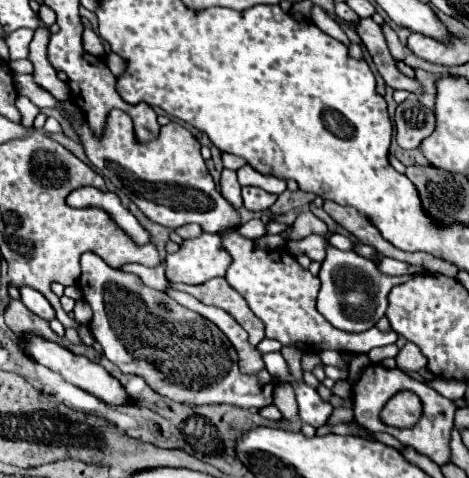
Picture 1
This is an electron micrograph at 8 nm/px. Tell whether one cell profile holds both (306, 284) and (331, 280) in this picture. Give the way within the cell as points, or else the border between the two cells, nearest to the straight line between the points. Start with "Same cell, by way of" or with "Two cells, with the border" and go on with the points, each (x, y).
Two cells, with the border (318, 276), (321, 281), (321, 287), (317, 296), (317, 310), (337, 330), (347, 331), (348, 333), (363, 333), (376, 326)

